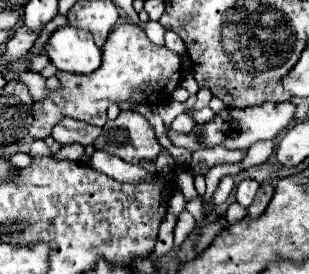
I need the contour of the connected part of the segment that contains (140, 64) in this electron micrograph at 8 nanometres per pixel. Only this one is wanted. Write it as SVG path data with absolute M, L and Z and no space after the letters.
M125 22L111 30L103 46L103 62L93 74L81 76L57 72L57 80L61 84L57 90L45 96L45 100L33 102L29 136L35 140L45 140L51 136L53 126L57 126L65 116L93 126L103 126L107 122L107 104L113 102L119 104L127 100L135 104L163 104L181 84L181 60L169 48L155 46L141 26Z

